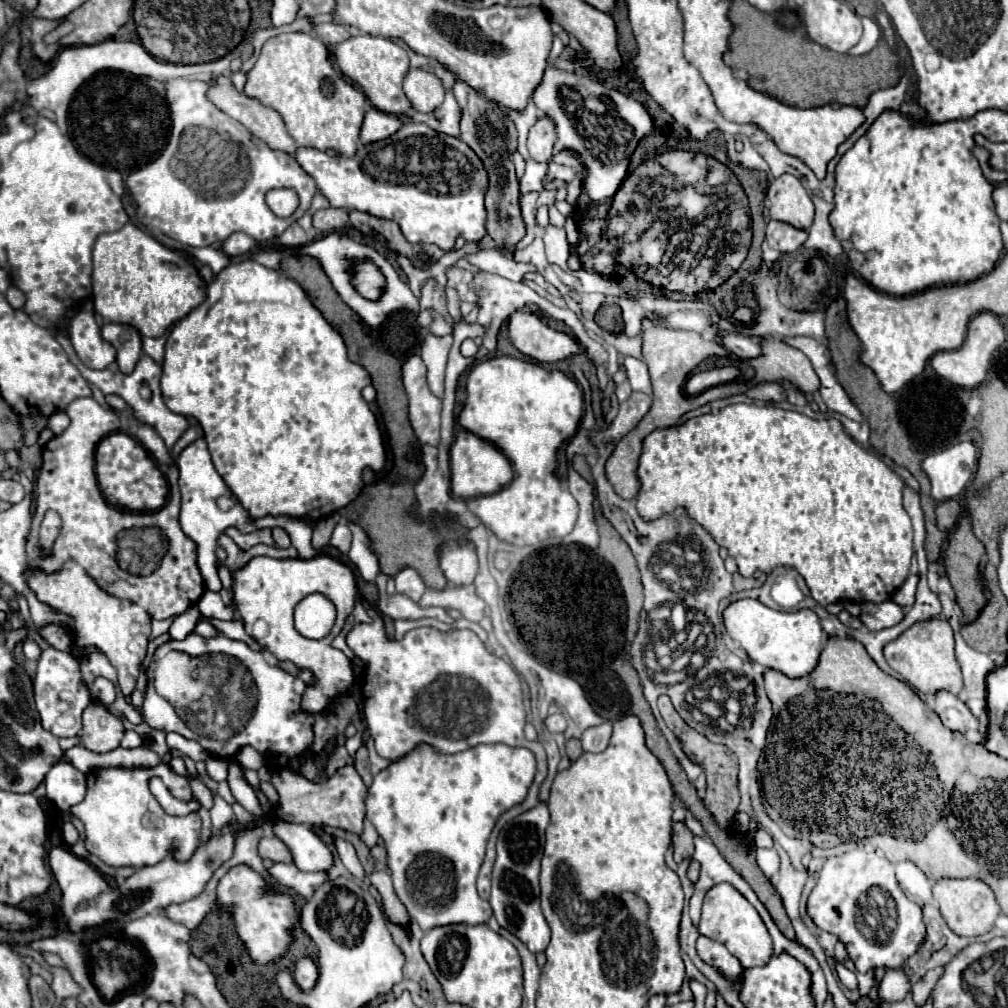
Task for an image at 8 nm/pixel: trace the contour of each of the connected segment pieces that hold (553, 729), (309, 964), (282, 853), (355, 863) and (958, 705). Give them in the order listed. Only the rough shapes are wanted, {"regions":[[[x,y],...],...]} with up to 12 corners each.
{"regions":[[[551,714],[545,726],[551,734],[565,732],[567,718]],[[311,958],[295,966],[295,982],[311,990],[317,982],[317,966]],[[275,834],[259,842],[259,856],[293,862],[291,850]],[[333,838],[341,862],[363,879],[365,871],[355,848],[343,838]],[[951,692],[935,694],[935,712],[955,732],[979,728],[979,720]]]}

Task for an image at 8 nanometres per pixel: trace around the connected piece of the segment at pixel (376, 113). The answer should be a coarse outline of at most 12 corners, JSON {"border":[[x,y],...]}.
{"border":[[369,108],[361,142],[371,144],[401,128],[397,116]]}

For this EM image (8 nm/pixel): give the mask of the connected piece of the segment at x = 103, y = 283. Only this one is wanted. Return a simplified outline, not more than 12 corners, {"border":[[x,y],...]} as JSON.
{"border":[[135,224],[93,246],[105,320],[163,336],[205,300],[199,270]]}

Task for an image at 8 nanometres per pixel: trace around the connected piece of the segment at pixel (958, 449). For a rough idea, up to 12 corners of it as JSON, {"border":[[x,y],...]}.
{"border":[[973,442],[929,454],[923,470],[939,502],[959,496],[975,472]]}

